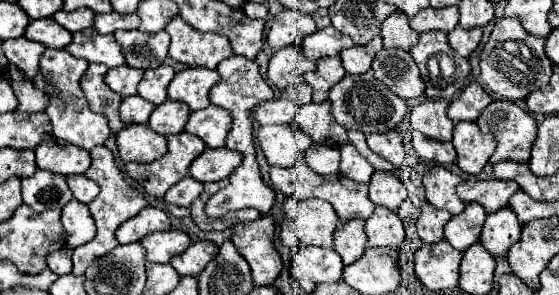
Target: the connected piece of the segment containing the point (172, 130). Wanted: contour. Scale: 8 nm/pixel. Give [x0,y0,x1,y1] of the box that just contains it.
[149,101,189,135]

